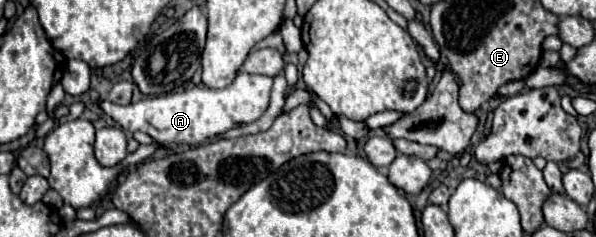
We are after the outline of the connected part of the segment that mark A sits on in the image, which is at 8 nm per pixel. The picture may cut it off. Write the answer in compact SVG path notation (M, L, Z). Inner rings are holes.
M239 71L235 81L225 89L207 89L203 85L179 89L159 97L145 97L133 105L115 105L111 101L101 101L101 109L111 115L123 129L143 131L153 137L153 141L163 147L177 145L199 145L205 139L217 137L227 129L243 123L257 121L269 107L273 79L263 75L249 75Z

